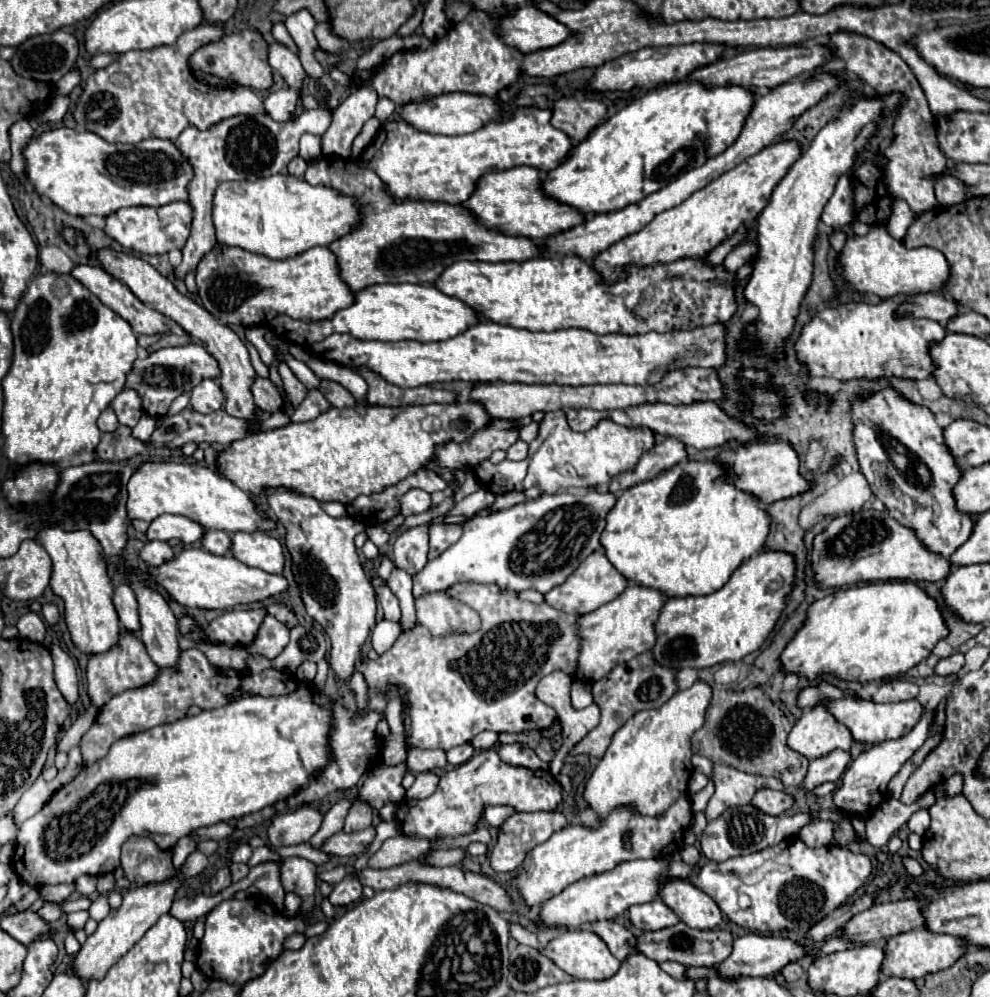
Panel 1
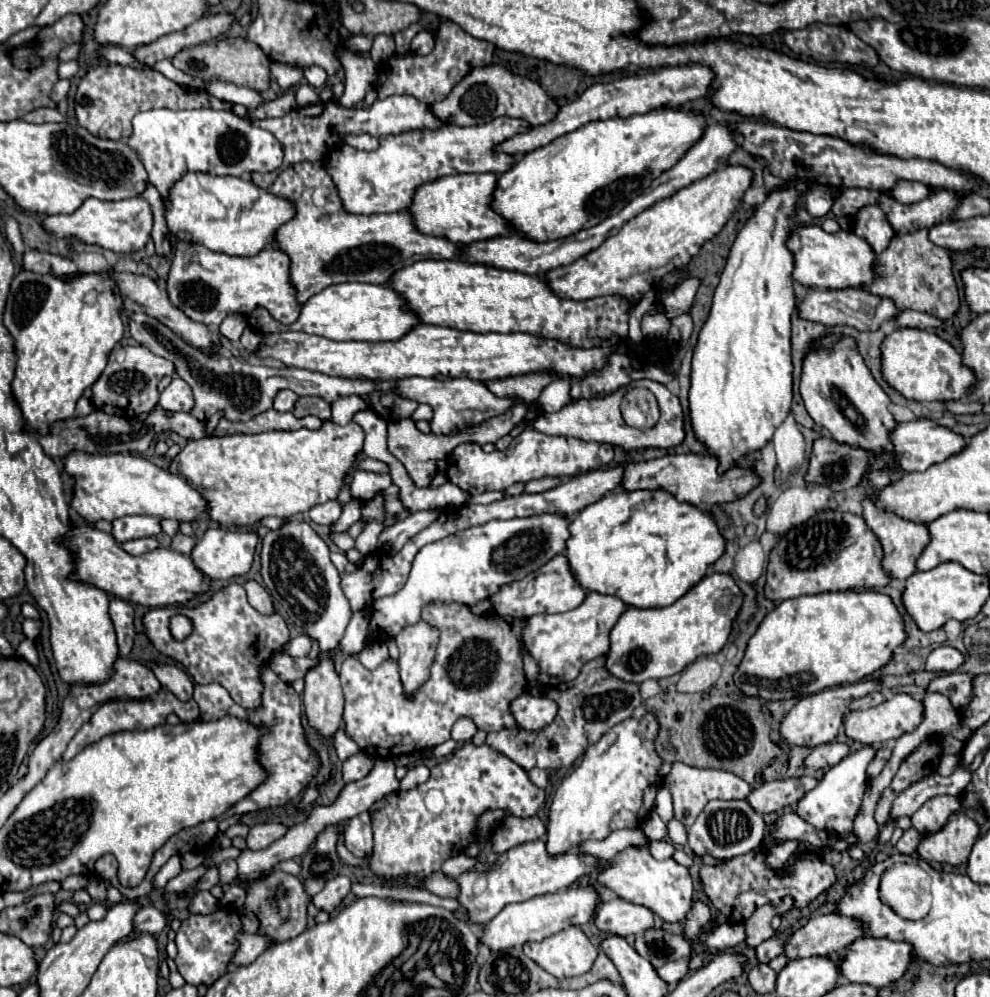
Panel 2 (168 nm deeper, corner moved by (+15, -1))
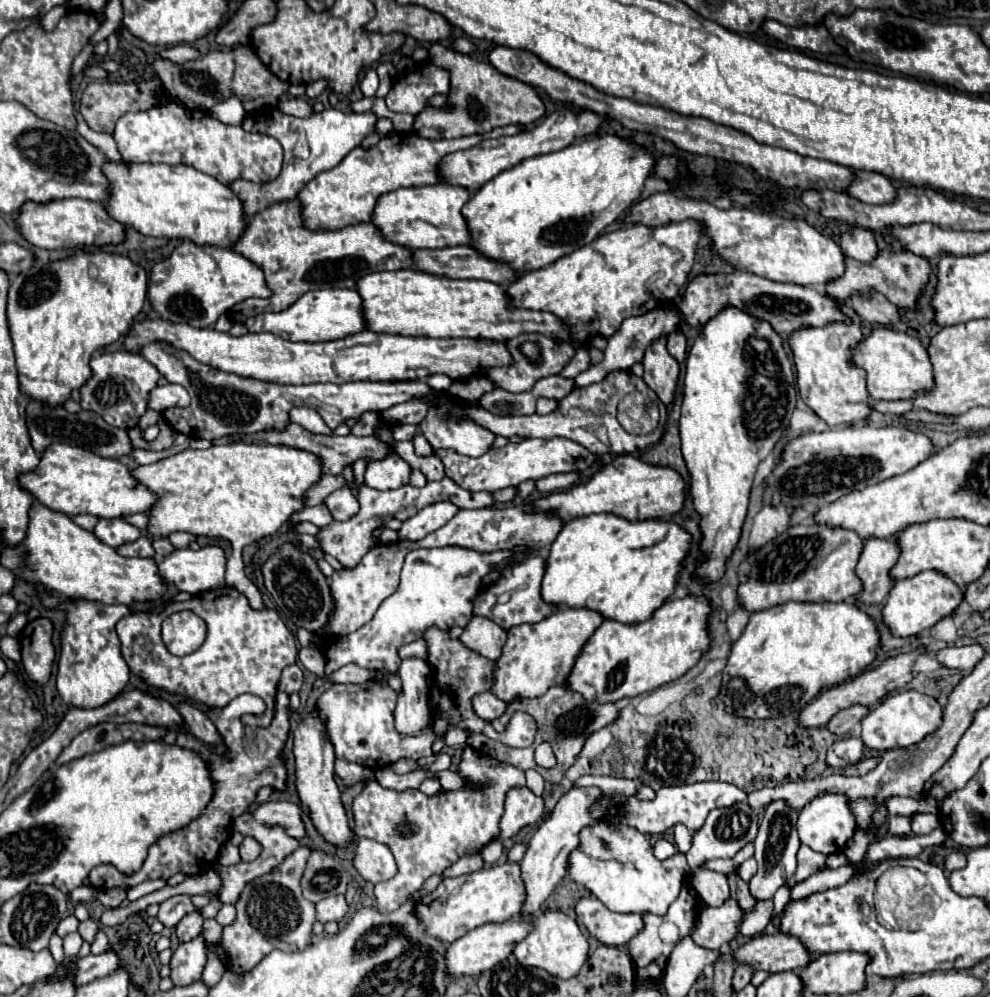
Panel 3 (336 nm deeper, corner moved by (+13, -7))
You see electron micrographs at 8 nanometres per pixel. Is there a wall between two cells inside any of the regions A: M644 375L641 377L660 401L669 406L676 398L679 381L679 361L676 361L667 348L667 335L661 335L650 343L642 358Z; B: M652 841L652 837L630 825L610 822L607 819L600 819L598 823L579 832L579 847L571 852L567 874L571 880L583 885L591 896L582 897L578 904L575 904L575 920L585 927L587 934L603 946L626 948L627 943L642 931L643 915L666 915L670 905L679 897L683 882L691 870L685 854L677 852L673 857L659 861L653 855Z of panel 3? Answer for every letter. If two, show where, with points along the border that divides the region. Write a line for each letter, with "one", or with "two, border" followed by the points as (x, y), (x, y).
A: one
B: two, border (591, 896), (595, 896), (615, 912), (639, 913), (642, 916)

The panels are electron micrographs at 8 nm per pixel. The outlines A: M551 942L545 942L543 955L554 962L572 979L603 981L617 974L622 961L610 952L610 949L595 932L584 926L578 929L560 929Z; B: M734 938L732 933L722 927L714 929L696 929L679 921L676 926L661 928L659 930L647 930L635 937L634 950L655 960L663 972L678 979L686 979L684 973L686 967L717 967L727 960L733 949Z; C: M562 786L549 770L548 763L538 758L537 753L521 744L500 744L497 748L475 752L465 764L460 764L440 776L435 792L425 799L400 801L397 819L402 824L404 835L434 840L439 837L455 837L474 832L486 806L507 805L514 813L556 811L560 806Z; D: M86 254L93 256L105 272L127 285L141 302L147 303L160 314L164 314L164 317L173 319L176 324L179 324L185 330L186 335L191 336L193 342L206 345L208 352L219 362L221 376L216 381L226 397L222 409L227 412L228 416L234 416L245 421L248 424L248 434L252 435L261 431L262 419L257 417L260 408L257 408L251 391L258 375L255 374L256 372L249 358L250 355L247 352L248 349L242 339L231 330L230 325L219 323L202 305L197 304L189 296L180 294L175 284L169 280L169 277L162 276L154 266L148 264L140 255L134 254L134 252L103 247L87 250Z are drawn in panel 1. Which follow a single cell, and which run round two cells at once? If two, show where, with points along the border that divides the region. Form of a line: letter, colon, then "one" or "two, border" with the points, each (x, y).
A: one
B: two, border (659, 963), (665, 960), (673, 960), (685, 967)
C: two, border (497, 748), (498, 757), (512, 766), (528, 767), (532, 770), (539, 768), (548, 770)
D: one

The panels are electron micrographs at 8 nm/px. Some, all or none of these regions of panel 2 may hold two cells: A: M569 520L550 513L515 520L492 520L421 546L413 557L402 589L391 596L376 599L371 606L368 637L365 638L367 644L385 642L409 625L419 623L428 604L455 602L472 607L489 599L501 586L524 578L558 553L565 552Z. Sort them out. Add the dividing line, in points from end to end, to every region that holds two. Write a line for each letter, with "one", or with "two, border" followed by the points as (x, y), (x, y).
A: one

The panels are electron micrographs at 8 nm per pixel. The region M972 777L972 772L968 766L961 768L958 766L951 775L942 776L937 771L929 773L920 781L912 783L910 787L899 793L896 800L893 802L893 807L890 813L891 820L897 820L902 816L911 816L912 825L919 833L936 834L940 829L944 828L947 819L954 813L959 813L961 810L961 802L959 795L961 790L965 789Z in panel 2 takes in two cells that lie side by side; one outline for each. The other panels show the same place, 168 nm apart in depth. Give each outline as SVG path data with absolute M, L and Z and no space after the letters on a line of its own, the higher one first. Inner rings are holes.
M958 766L951 775L942 776L937 771L929 773L920 781L912 783L910 787L899 793L893 802L890 813L891 820L902 816L912 816L928 799L941 795L959 796L972 777L968 766Z
M941 795L932 797L911 816L912 825L923 835L936 834L944 828L950 815L959 813L960 810L959 796Z

